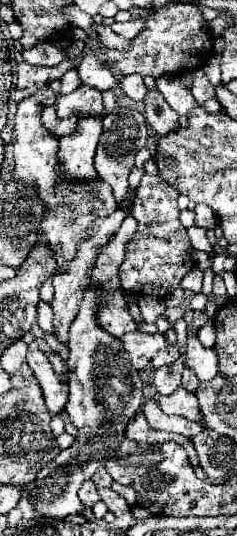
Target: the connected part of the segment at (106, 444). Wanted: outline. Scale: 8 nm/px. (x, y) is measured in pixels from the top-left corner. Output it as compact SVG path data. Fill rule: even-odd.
M95 289L85 291L81 309L69 331L69 401L65 413L79 429L75 443L61 451L49 465L45 465L33 483L25 487L33 509L49 519L65 519L69 515L83 515L83 505L77 497L79 487L89 481L99 467L107 465L119 443L125 439L127 421L139 411L143 401L143 381L139 371L131 367L129 355L117 337L111 337L95 323L99 295ZM125 409L135 409L125 417Z

